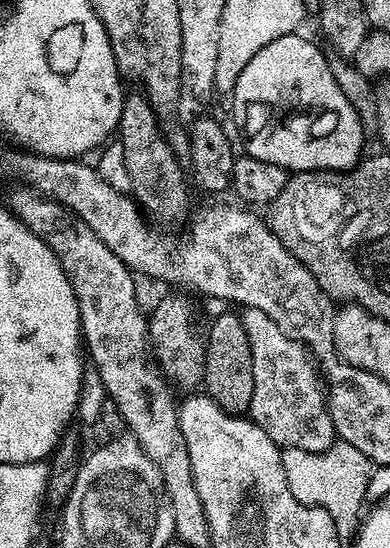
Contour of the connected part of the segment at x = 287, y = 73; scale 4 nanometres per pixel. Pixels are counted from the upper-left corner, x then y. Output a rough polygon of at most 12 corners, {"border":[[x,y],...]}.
{"border":[[296,33],[237,77],[246,154],[349,171],[362,121]]}

